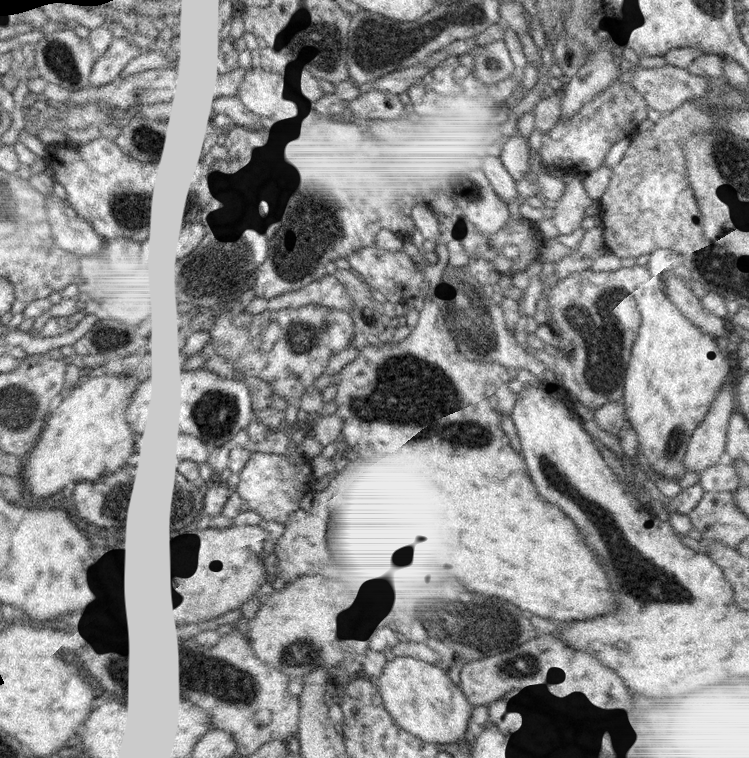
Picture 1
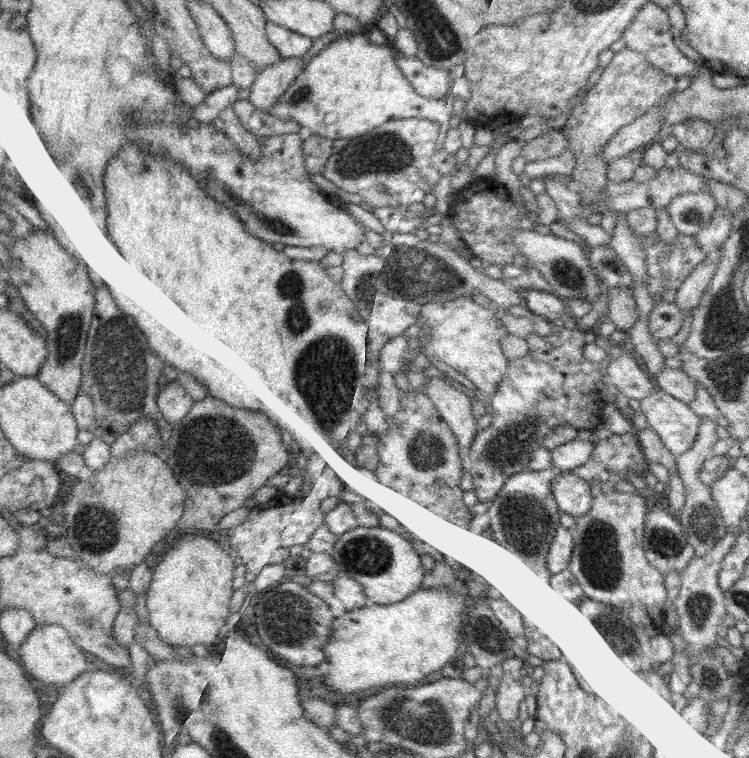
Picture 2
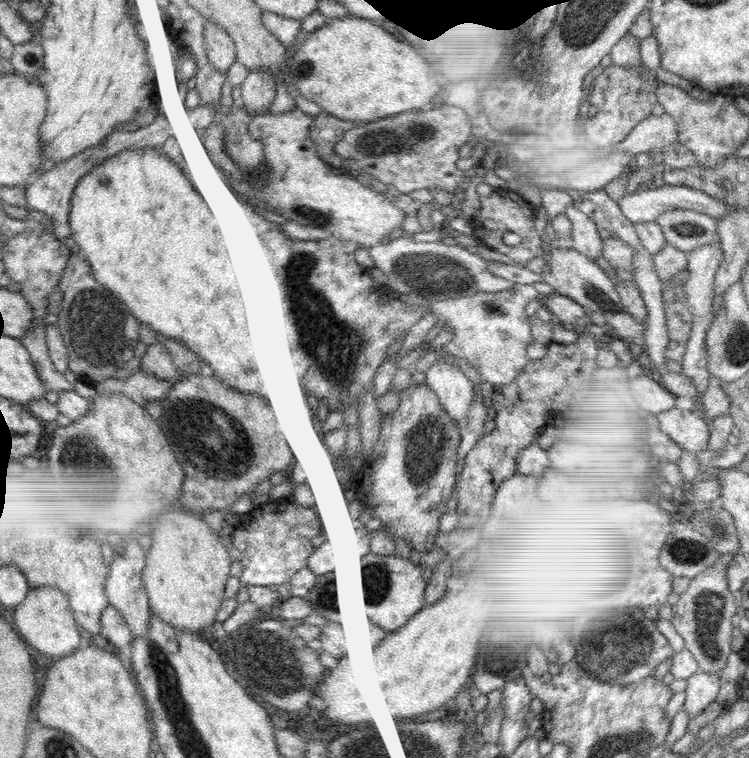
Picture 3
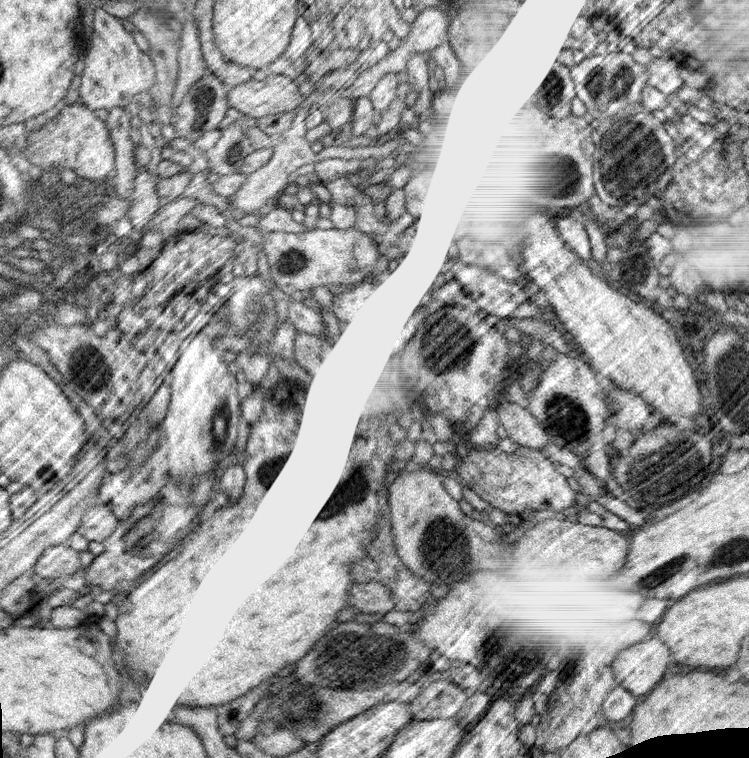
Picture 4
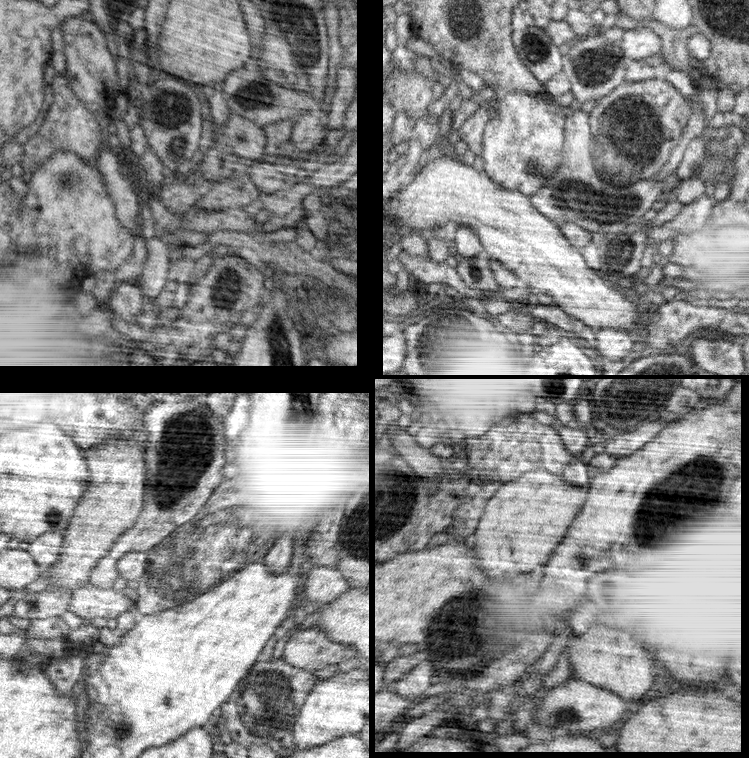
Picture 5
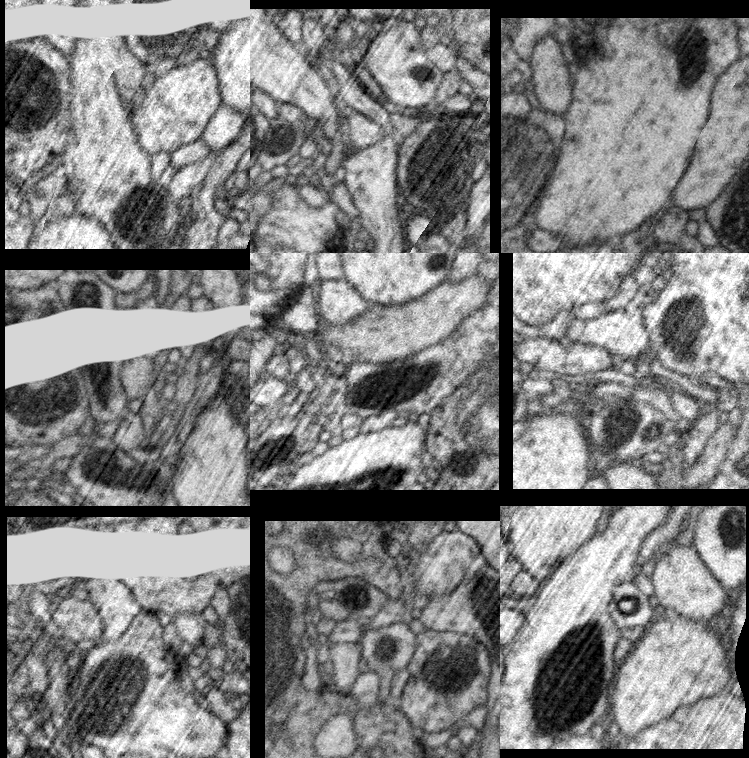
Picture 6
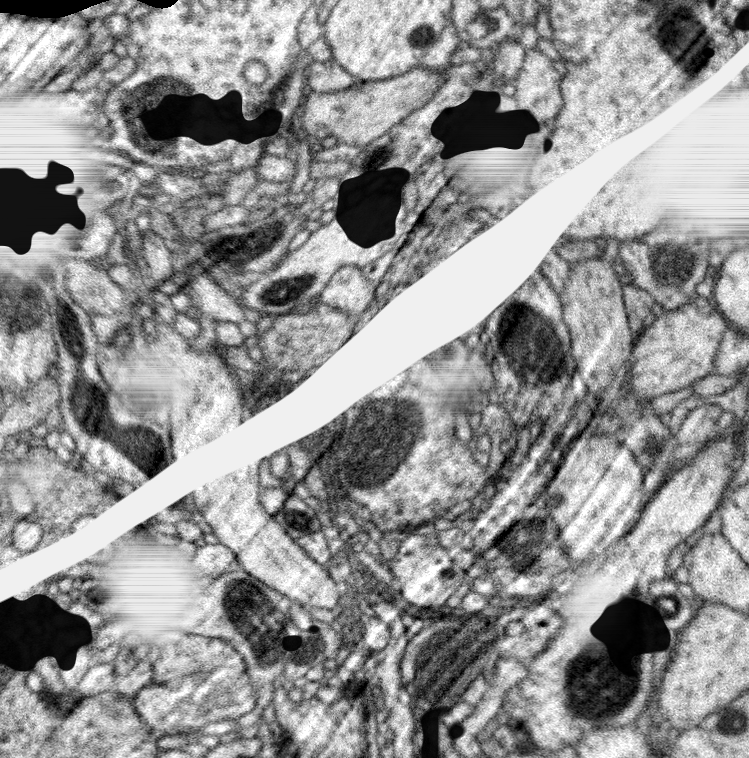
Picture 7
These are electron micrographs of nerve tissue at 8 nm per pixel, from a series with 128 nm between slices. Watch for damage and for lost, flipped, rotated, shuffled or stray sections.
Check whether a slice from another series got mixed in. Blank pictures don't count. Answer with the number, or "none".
none

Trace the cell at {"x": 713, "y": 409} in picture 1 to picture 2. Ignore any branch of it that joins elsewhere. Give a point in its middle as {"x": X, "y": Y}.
{"x": 274, "y": 80}

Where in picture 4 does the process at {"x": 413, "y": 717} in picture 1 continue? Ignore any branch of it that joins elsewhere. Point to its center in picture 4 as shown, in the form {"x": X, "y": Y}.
{"x": 425, "y": 746}

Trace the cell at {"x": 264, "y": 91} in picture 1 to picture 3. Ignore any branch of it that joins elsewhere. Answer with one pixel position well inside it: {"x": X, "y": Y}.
{"x": 691, "y": 431}

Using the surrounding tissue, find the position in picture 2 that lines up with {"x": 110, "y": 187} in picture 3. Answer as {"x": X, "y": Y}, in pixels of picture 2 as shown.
{"x": 126, "y": 168}

